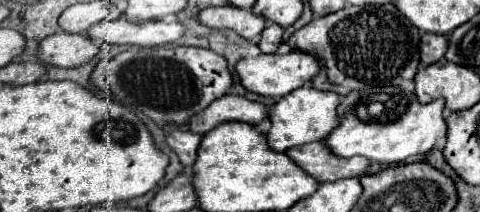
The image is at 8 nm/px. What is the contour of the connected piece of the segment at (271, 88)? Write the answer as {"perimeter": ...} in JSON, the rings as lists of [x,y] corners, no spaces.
{"perimeter":[[[291,49],[290,52],[284,54],[275,52],[273,54],[259,54],[254,58],[242,58],[236,66],[236,72],[238,72],[246,90],[250,90],[254,94],[262,94],[262,96],[282,98],[282,96],[290,94],[292,90],[310,82],[320,72],[320,64],[314,56]]]}

